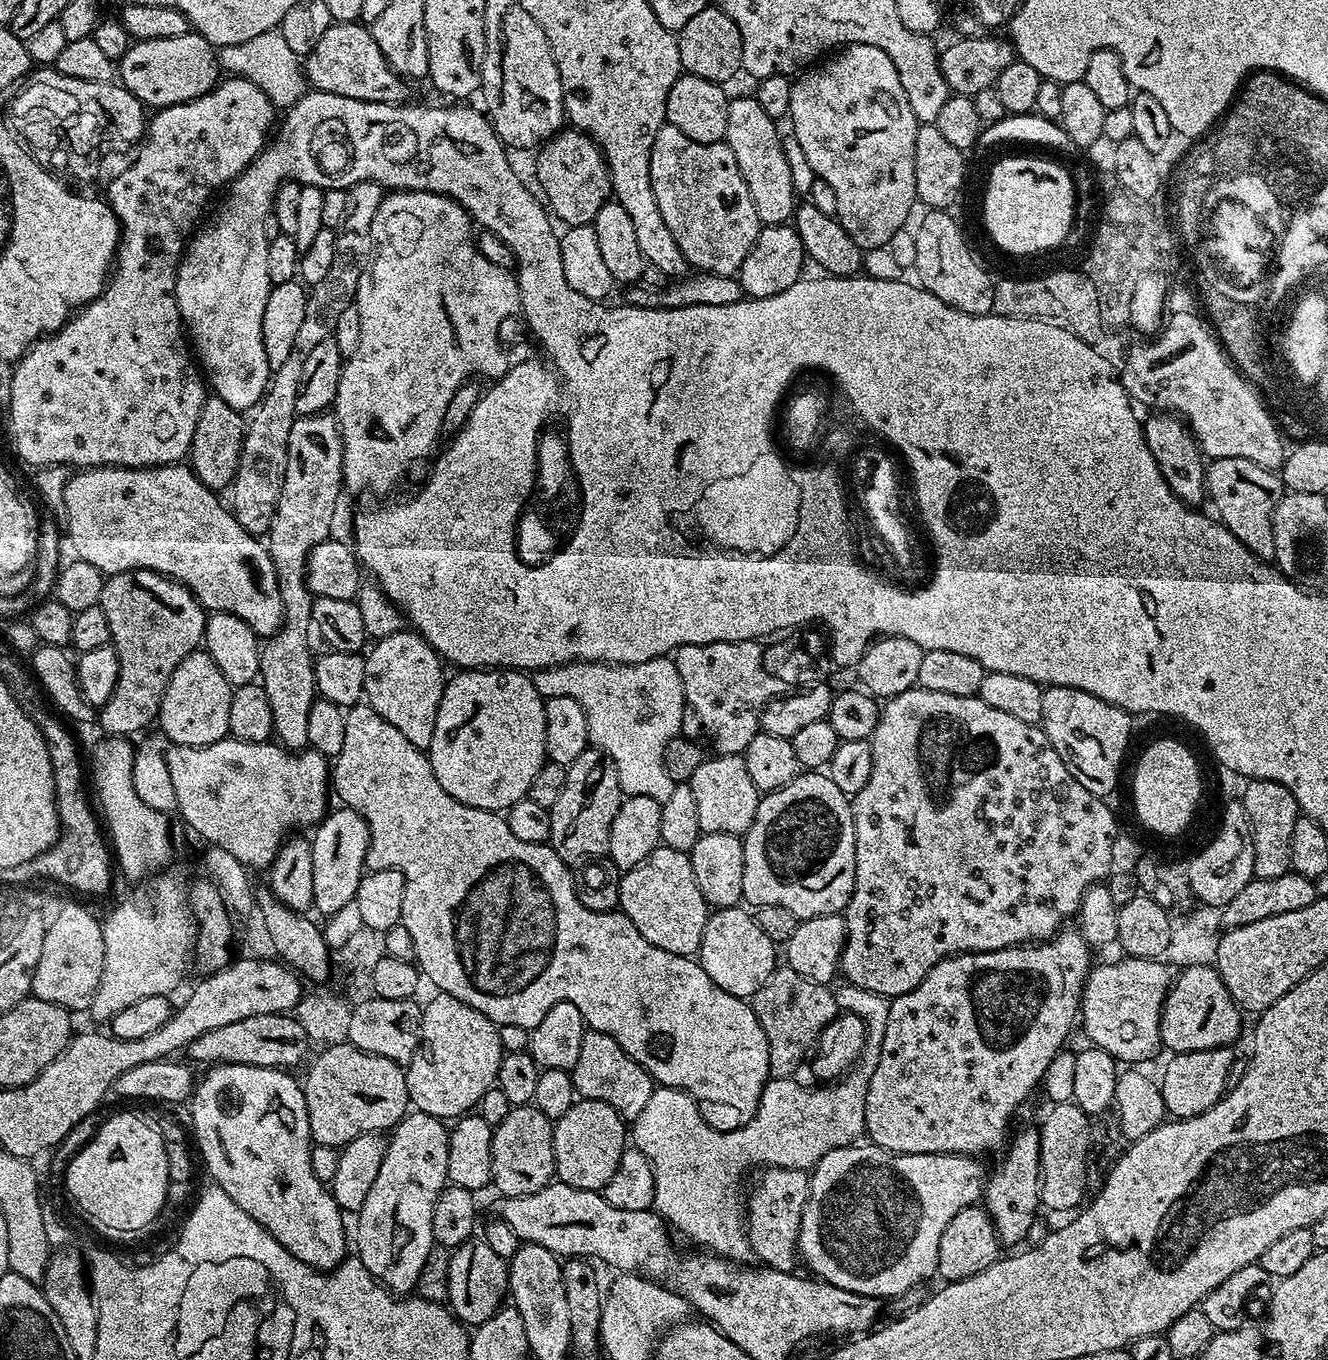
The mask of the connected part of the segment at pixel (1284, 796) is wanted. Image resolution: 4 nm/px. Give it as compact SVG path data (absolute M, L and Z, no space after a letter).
M1248 780L1242 788L1242 799L1254 834L1254 877L1282 878L1282 874L1292 871L1290 838L1294 838L1294 822L1302 815L1298 802L1286 786L1273 780Z

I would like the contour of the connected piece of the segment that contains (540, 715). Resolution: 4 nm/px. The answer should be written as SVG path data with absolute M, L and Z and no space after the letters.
M473 668L455 674L457 676L453 680L451 677L444 685L438 718L434 722L434 738L426 755L446 794L471 808L500 814L527 797L534 774L538 774L546 762L545 697L536 689L536 681L531 675L515 668Z

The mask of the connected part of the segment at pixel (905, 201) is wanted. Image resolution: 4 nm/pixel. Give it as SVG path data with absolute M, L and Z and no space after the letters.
M867 46L866 51L845 52L848 53L838 57L829 68L805 71L799 77L800 84L799 80L793 83L788 116L812 173L834 189L838 198L835 217L840 225L862 250L883 248L893 243L896 231L912 212L912 203L915 205L918 200L914 148L920 124L914 118L914 110L910 110L910 102L906 102L906 90L902 90L902 82L898 82L894 62L890 62L882 49Z

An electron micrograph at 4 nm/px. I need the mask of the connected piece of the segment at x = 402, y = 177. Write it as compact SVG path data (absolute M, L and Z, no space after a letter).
M305 91L287 109L285 116L288 117L279 121L280 129L278 124L264 149L227 185L228 197L217 210L216 217L189 239L176 271L176 301L180 319L202 368L204 363L203 371L211 391L231 408L255 409L268 391L270 365L266 348L262 346L262 314L266 314L266 302L274 285L270 282L270 274L266 274L268 240L262 226L276 200L276 189L287 180L325 190L347 190L358 181L373 180L381 189L396 190L400 184L420 184L416 176L424 176L424 160L432 164L432 160L440 156L440 148L436 148L436 144L440 144L440 136L436 136L436 132L456 132L456 140L460 140L460 136L468 136L472 128L480 128L480 132L488 136L489 117L472 108L423 108L412 103L371 104L329 92Z

